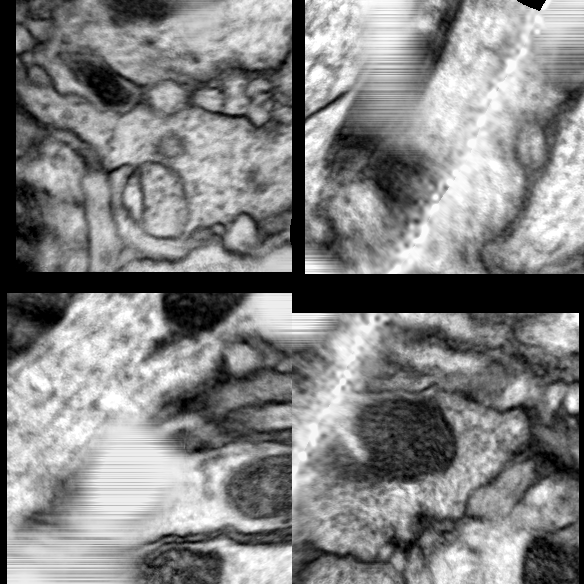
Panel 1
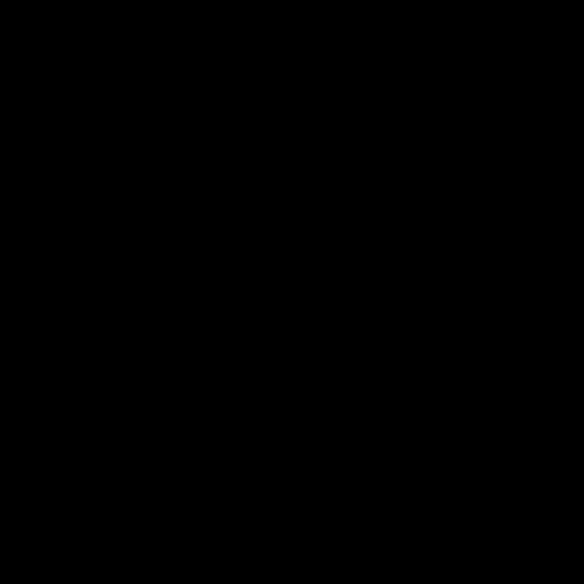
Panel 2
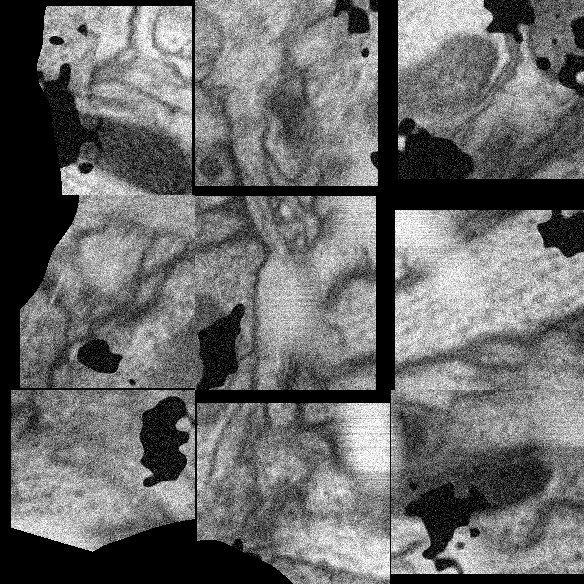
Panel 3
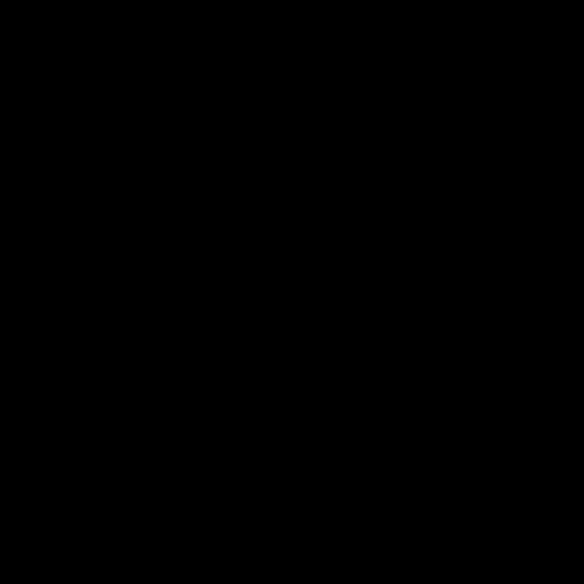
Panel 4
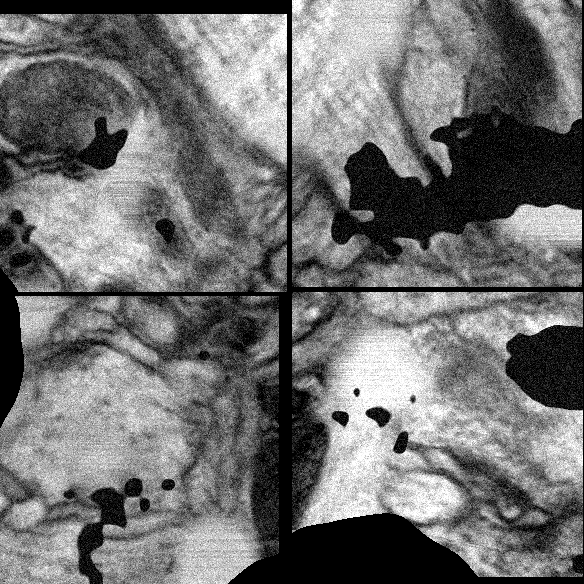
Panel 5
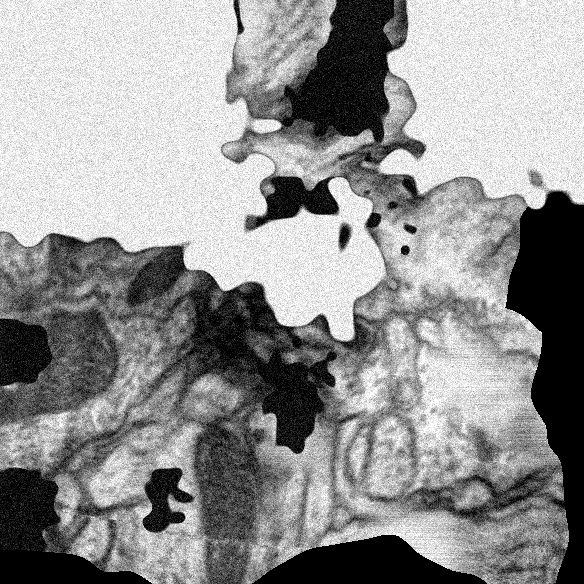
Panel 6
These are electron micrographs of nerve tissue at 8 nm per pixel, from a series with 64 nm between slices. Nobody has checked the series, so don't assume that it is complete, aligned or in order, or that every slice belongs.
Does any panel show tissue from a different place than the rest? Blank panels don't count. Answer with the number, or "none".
none

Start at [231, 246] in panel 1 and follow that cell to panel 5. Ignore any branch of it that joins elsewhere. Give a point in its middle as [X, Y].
[22, 515]

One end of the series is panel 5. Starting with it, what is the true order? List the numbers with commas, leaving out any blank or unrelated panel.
5, 3, 1, 6

